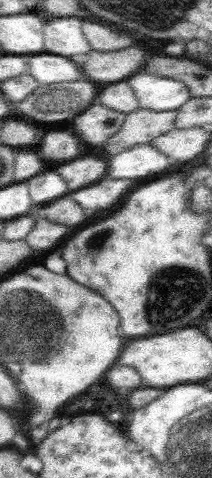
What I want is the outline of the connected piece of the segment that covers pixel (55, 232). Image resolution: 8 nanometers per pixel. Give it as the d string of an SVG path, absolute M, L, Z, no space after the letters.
M39 215L34 220L32 230L23 239L33 252L44 252L44 250L63 242L67 237L66 232L68 232L67 226L50 222Z

